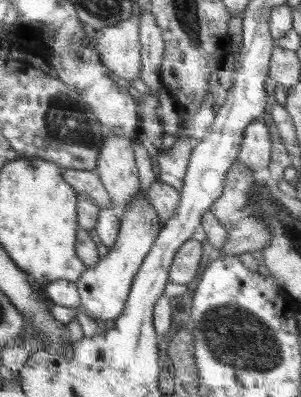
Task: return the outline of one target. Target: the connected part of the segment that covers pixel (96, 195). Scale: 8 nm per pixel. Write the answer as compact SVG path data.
M64 167L64 177L78 192L88 194L100 208L115 208L115 201L105 186L98 169L79 170Z

